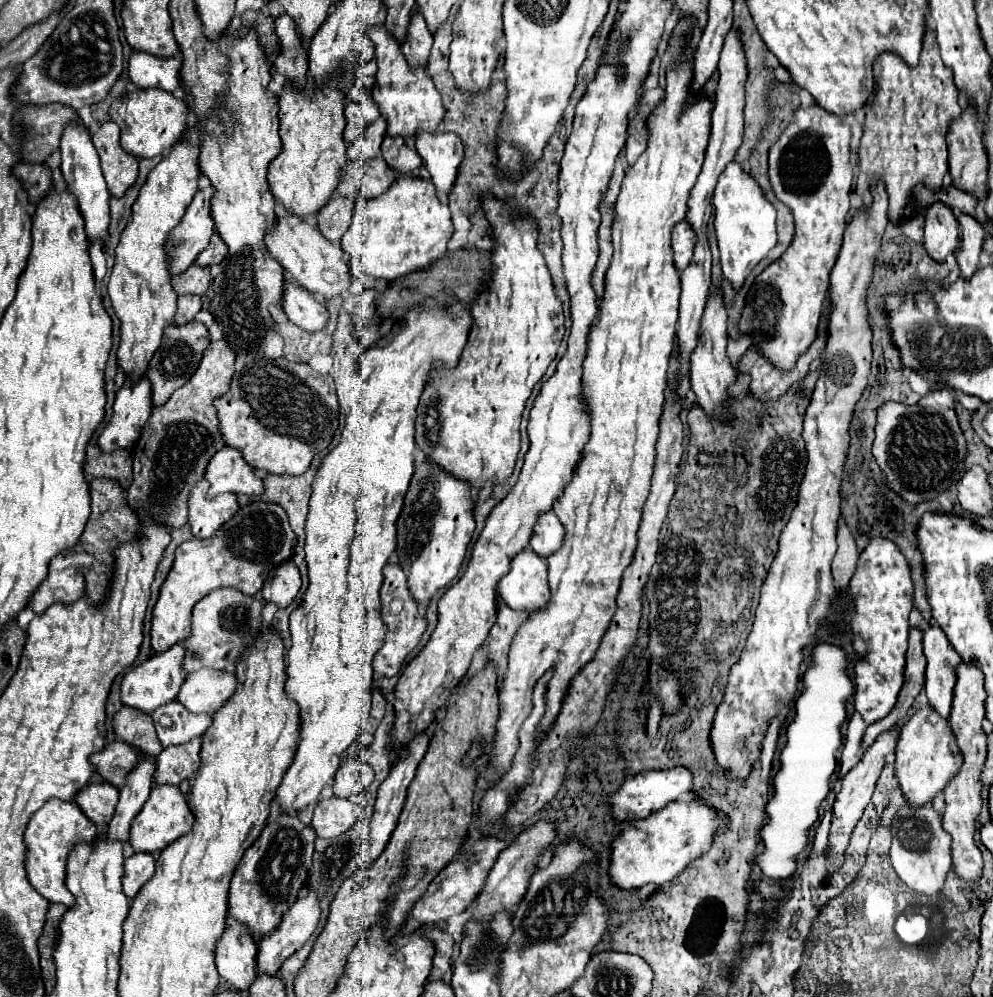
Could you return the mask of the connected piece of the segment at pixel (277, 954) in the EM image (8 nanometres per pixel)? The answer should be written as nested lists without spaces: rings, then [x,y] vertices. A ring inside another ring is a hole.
[[[306,892],[302,898],[296,900],[296,904],[282,916],[278,928],[266,936],[262,936],[262,940],[258,942],[258,956],[256,956],[256,964],[258,964],[258,972],[260,974],[268,974],[268,976],[276,976],[280,966],[284,964],[286,958],[290,958],[316,930],[320,918],[320,906],[318,906],[318,896],[314,892]]]

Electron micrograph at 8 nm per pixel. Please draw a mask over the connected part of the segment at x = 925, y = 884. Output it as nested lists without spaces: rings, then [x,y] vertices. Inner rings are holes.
[[[908,804],[900,806],[892,818],[892,848],[890,862],[896,874],[908,888],[926,896],[938,896],[942,892],[946,874],[952,866],[950,836],[942,830],[942,814],[932,806],[910,808]]]

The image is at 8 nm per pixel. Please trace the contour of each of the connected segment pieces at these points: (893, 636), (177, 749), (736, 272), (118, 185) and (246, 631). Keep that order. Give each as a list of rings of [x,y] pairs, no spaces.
[[[870,538],[850,580],[848,600],[854,604],[852,646],[862,658],[854,664],[854,710],[872,724],[890,714],[904,682],[904,654],[908,648],[908,614],[912,610],[910,568],[898,546],[886,538]]]
[[[194,738],[182,746],[170,746],[162,750],[156,758],[156,774],[154,782],[160,784],[172,784],[178,786],[182,780],[190,778],[190,774],[200,764],[200,738]]]
[[[730,162],[720,174],[714,190],[714,208],[722,272],[732,288],[740,290],[754,266],[776,246],[776,210],[764,198],[756,180],[742,172],[738,162]]]
[[[104,122],[100,130],[92,136],[92,142],[100,156],[100,166],[108,184],[108,192],[114,198],[124,196],[124,192],[138,178],[138,160],[120,148],[118,124]]]
[[[218,588],[198,600],[198,604],[194,606],[190,636],[182,642],[182,646],[186,648],[182,668],[186,668],[186,672],[196,672],[200,668],[234,672],[234,664],[238,662],[240,654],[264,628],[262,604],[258,600],[244,596],[236,588]]]

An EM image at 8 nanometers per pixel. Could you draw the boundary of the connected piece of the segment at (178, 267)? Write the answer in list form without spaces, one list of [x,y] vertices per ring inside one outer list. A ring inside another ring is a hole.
[[[212,186],[198,190],[180,224],[170,232],[166,240],[170,276],[182,274],[182,270],[186,270],[204,248],[208,248],[210,236],[214,234],[214,220],[210,216],[212,194]]]

